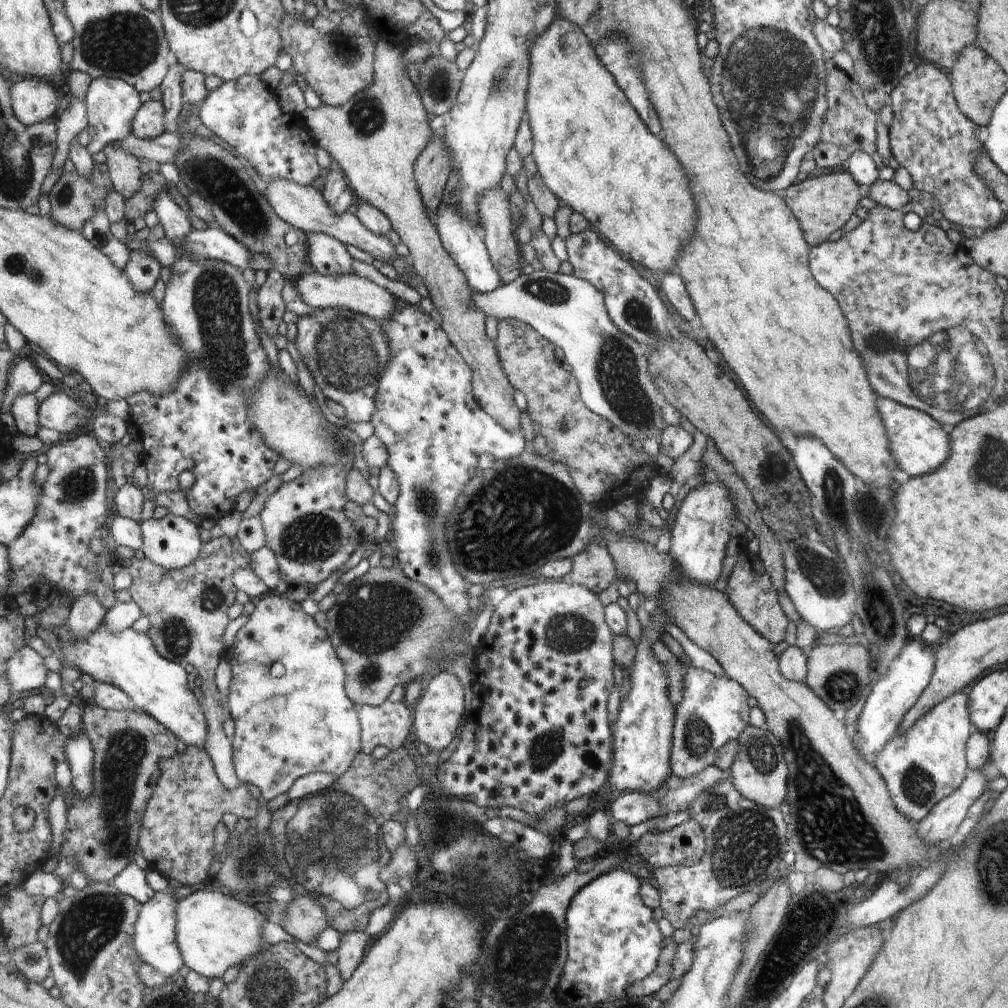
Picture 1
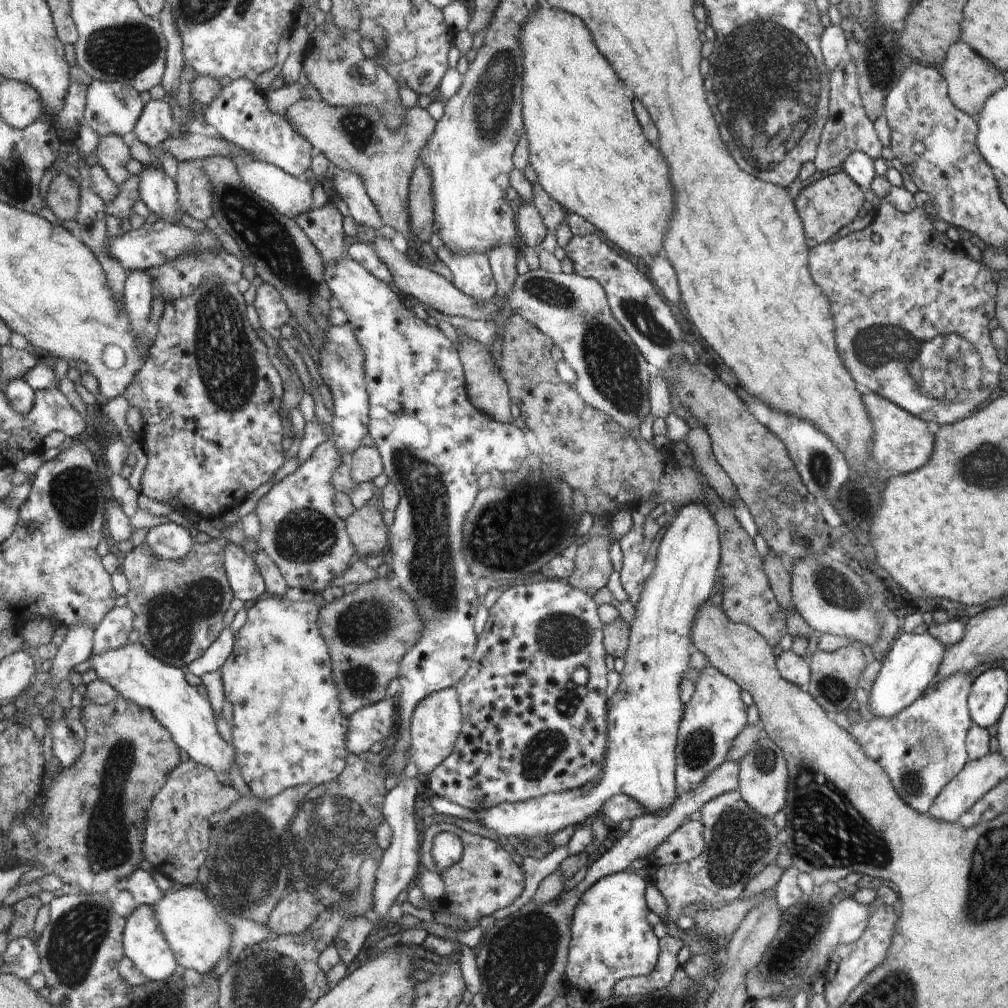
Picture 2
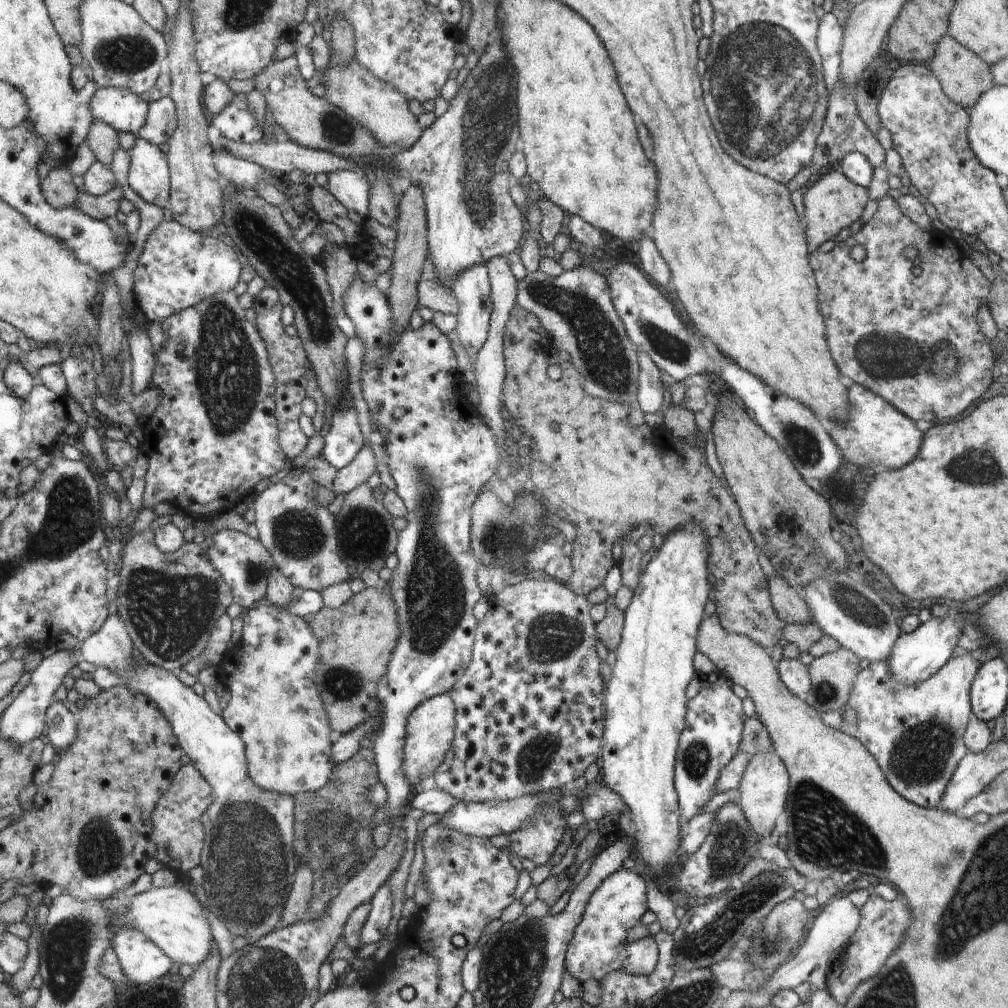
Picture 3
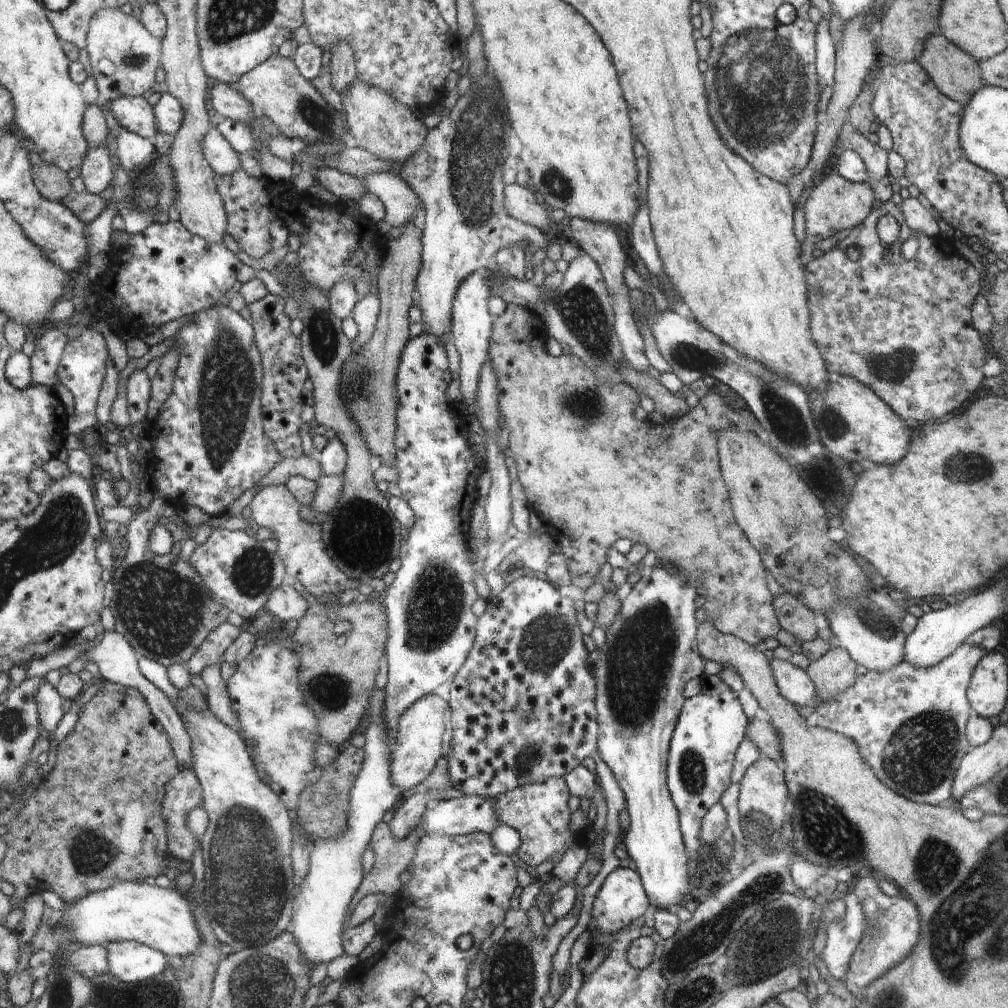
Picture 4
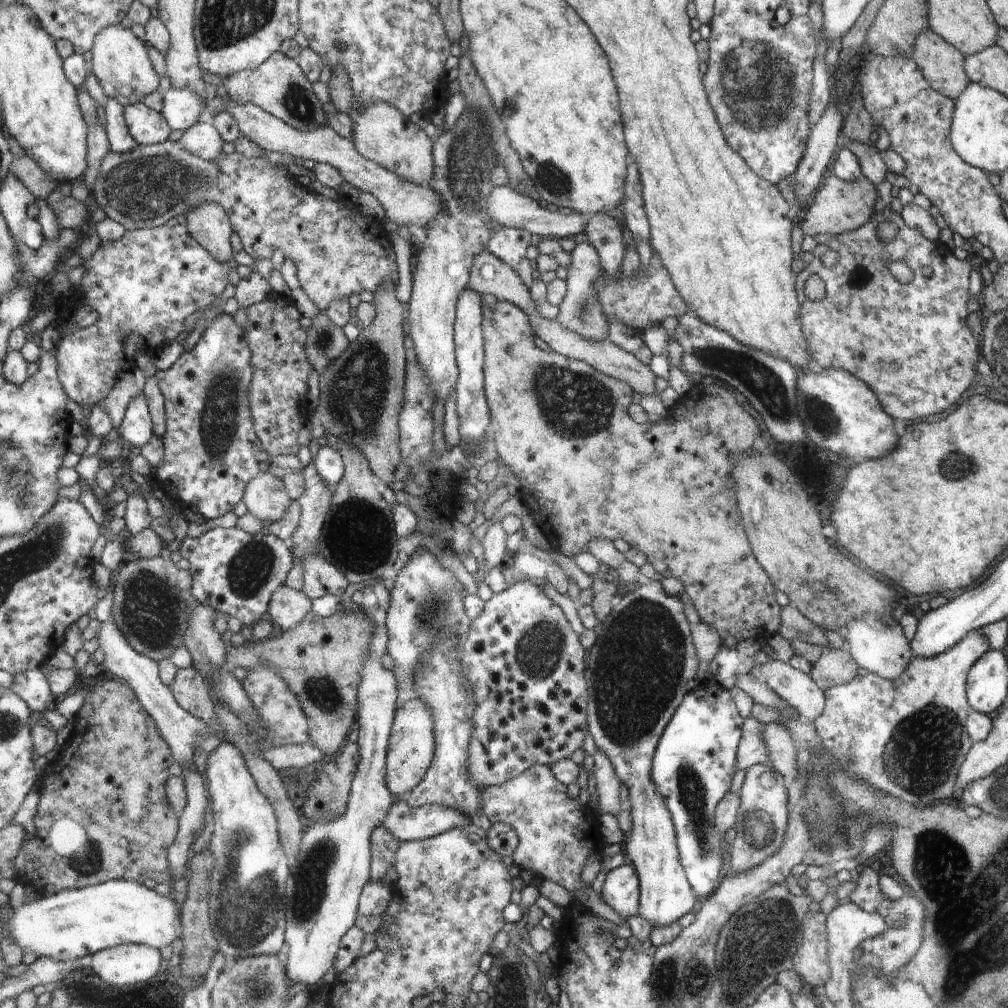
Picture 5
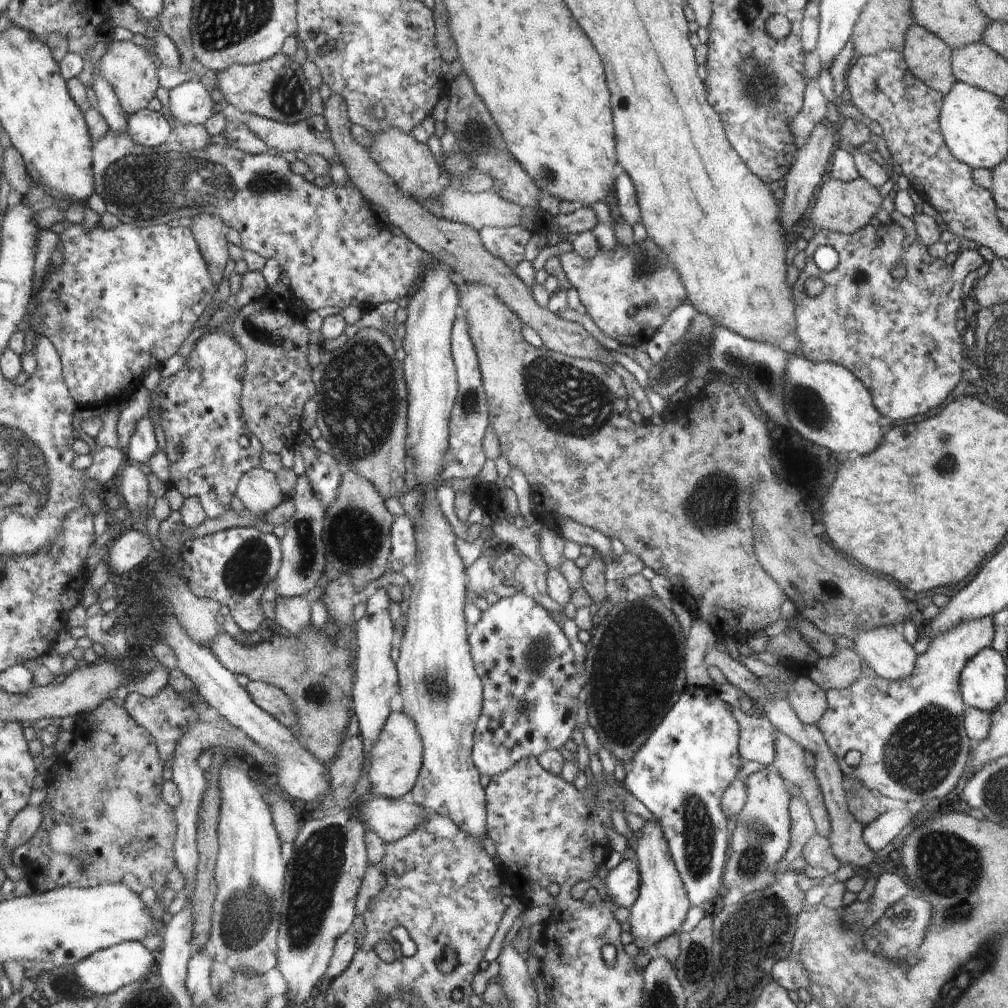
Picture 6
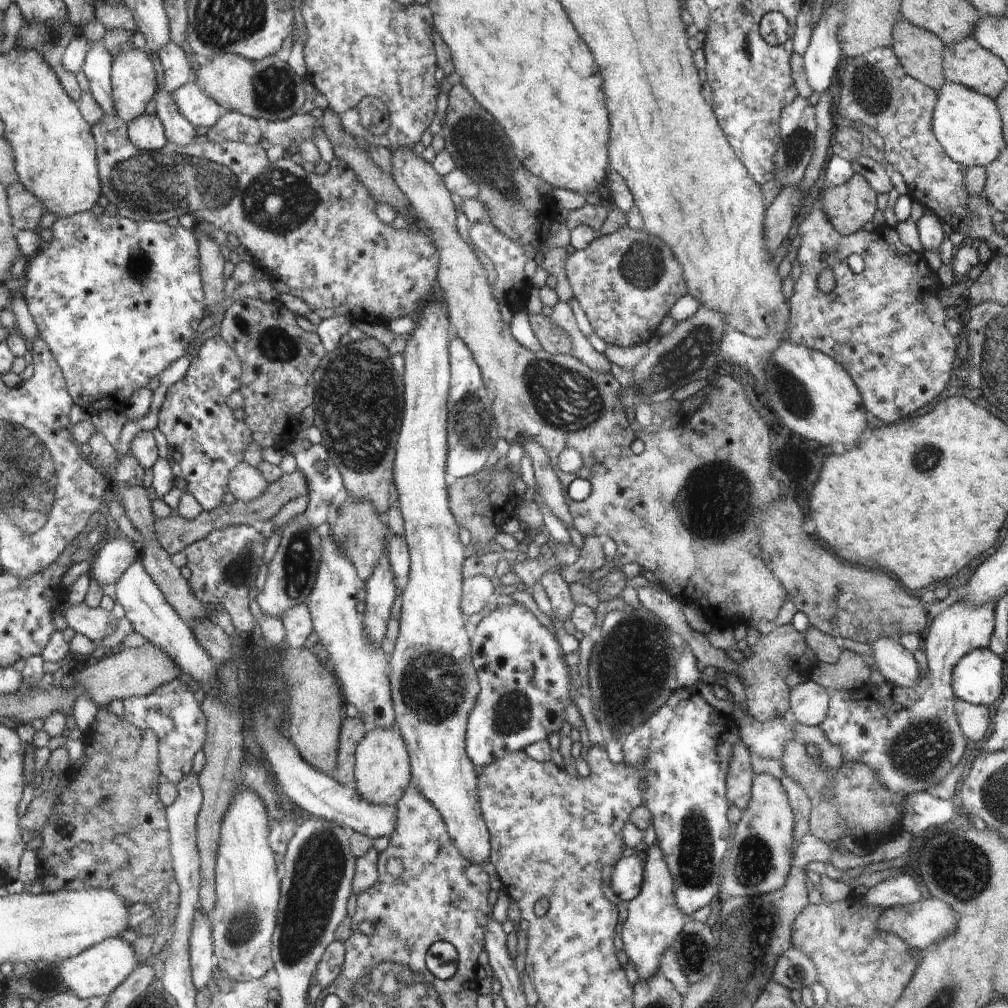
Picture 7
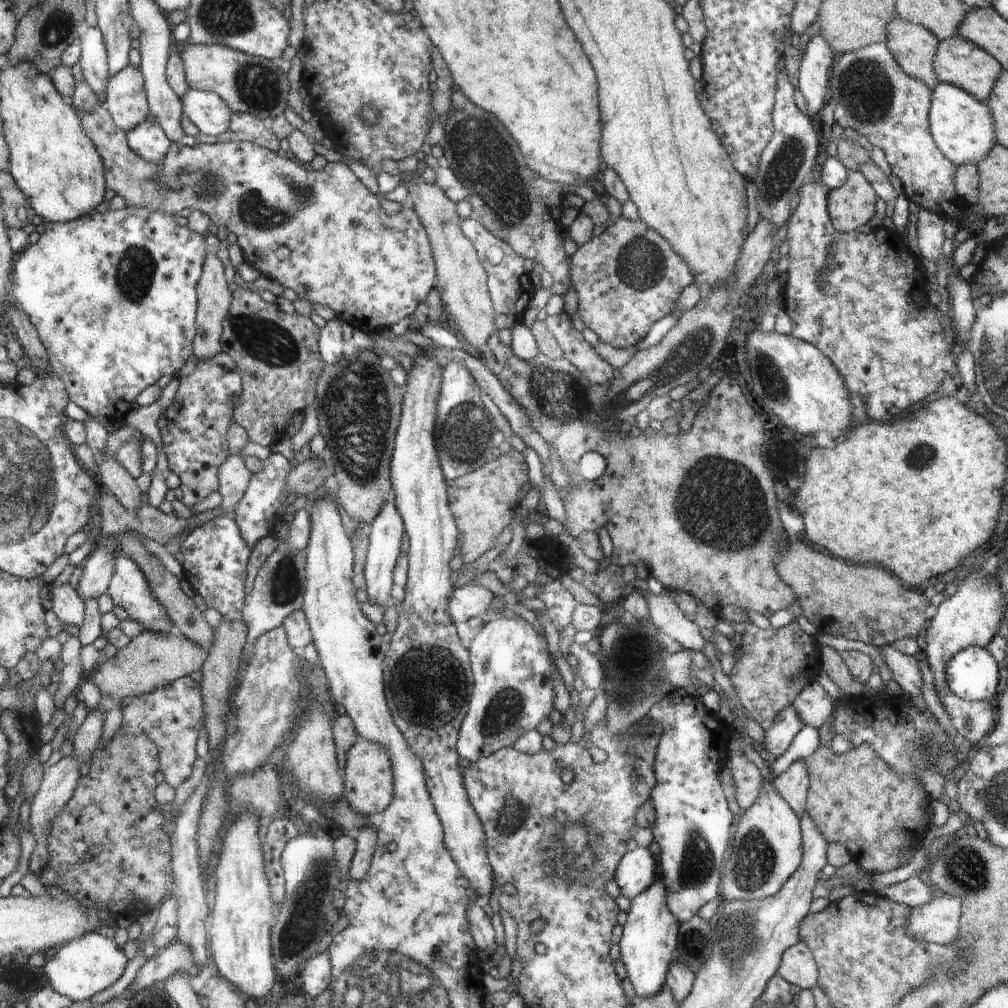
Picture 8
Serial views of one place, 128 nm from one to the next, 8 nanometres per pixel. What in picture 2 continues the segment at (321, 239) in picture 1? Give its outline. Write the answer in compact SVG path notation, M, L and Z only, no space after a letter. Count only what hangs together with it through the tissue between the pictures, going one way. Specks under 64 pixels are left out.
M348 256L344 260L336 260L334 264L332 262L324 261L324 276L326 276L326 284L332 292L334 302L338 305L346 316L348 316L348 322L358 334L358 340L360 345L363 346L364 352L364 364L366 365L366 388L367 394L370 397L370 436L376 443L376 449L378 450L382 464L383 472L389 478L389 482L394 484L396 491L399 494L399 504L396 511L393 513L394 522L388 526L389 530L389 546L388 546L388 560L391 565L390 572L391 577L396 584L404 592L411 596L412 600L415 601L419 617L423 621L423 635L420 635L419 642L403 656L402 663L400 663L400 674L398 676L400 683L400 692L396 695L396 708L398 720L396 720L396 738L398 738L397 744L392 747L393 753L387 760L387 766L389 768L389 774L401 773L405 766L408 764L408 750L411 746L411 718L413 712L422 700L427 699L428 696L434 695L436 691L443 691L444 688L455 687L457 683L470 670L471 662L474 659L474 644L477 644L476 636L474 636L474 616L476 616L476 608L478 608L478 596L474 592L474 584L476 584L475 573L472 572L472 566L467 562L467 556L465 555L465 540L464 530L465 523L467 522L467 514L472 508L472 502L478 498L478 484L476 484L476 478L478 476L489 476L489 472L492 470L498 470L506 474L506 472L518 472L520 467L524 466L524 461L529 456L529 448L525 442L525 434L518 426L514 426L513 423L500 423L492 417L488 417L486 414L479 412L475 406L472 406L470 400L468 400L468 394L466 392L466 380L462 369L463 364L460 364L462 360L458 360L458 352L456 352L456 346L438 330L436 326L428 326L424 320L416 318L414 316L411 307L406 302L406 299L402 297L390 284L385 284L375 278L357 262L352 260Z

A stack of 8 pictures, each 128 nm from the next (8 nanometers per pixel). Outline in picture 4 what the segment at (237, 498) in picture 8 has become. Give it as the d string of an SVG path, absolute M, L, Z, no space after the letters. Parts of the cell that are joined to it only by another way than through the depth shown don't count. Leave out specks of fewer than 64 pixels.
M286 484L262 487L250 501L250 519L258 526L268 528L272 539L278 542L278 553L287 568L289 580L302 583L304 593L314 594L316 598L335 595L346 590L348 575L330 557L323 541L323 526L309 523L300 517L300 503Z

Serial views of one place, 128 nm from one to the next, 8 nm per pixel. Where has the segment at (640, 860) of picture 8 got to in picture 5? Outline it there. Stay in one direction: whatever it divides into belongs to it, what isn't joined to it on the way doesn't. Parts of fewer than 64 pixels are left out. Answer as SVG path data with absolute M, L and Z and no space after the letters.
M623 864L618 868L609 870L605 878L604 886L602 889L601 898L612 907L614 912L620 914L626 921L630 916L638 916L638 879L634 872L634 866L630 864Z

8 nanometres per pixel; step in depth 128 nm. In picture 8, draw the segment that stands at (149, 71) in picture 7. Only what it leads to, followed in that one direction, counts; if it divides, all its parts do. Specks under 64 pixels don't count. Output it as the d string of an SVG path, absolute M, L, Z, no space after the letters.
M130 63L109 80L106 106L116 124L129 134L148 120L151 112L143 68Z

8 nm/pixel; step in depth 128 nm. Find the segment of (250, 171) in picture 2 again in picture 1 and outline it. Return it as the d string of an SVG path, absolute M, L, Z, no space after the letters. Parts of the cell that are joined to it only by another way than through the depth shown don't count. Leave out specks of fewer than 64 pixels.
M274 179L273 181L266 181L266 183L268 202L284 222L303 230L305 233L320 232L329 234L345 245L353 244L356 248L366 251L377 260L380 260L380 258L393 259L401 257L395 254L394 246L390 243L388 236L383 237L382 235L370 232L370 230L364 228L364 225L357 219L357 216L350 213L349 210L335 213L335 210L328 206L323 194L314 187L303 187L294 181L282 179Z

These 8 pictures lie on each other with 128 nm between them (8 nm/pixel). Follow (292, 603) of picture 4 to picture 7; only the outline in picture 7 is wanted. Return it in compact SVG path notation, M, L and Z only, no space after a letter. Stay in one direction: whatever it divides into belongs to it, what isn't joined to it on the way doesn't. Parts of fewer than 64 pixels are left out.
M304 602L290 607L279 617L285 628L285 635L287 636L290 650L296 650L305 646L307 643L306 639L313 631L309 606Z

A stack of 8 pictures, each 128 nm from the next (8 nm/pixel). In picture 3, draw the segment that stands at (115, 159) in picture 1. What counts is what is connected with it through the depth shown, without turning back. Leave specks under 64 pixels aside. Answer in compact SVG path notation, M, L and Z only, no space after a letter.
M95 121L89 135L88 144L91 150L95 153L97 160L107 167L114 164L114 156L122 148L118 131L107 122Z

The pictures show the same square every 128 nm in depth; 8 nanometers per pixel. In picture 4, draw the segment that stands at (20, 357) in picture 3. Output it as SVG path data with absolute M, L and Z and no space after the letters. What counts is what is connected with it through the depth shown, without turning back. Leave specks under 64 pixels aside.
M55 325L48 328L35 343L36 351L31 356L35 382L58 390L59 368L69 343L68 336Z

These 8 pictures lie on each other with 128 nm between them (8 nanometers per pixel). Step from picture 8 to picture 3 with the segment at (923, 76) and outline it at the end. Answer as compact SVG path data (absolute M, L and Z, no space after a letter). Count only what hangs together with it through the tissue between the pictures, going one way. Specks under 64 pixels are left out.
M949 34L944 35L939 40L935 51L935 58L931 60L928 66L938 77L943 91L957 105L965 109L972 108L986 92L995 86L991 67L987 61L984 61L975 52L972 52L971 49L967 49L964 45L961 45L959 41L954 40Z

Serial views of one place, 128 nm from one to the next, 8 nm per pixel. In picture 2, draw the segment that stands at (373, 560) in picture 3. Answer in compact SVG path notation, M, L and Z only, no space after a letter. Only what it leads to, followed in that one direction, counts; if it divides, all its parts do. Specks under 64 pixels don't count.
M364 504L345 519L347 532L352 544L356 545L358 558L362 560L366 560L368 554L389 553L389 530L384 524L383 512L380 507Z

